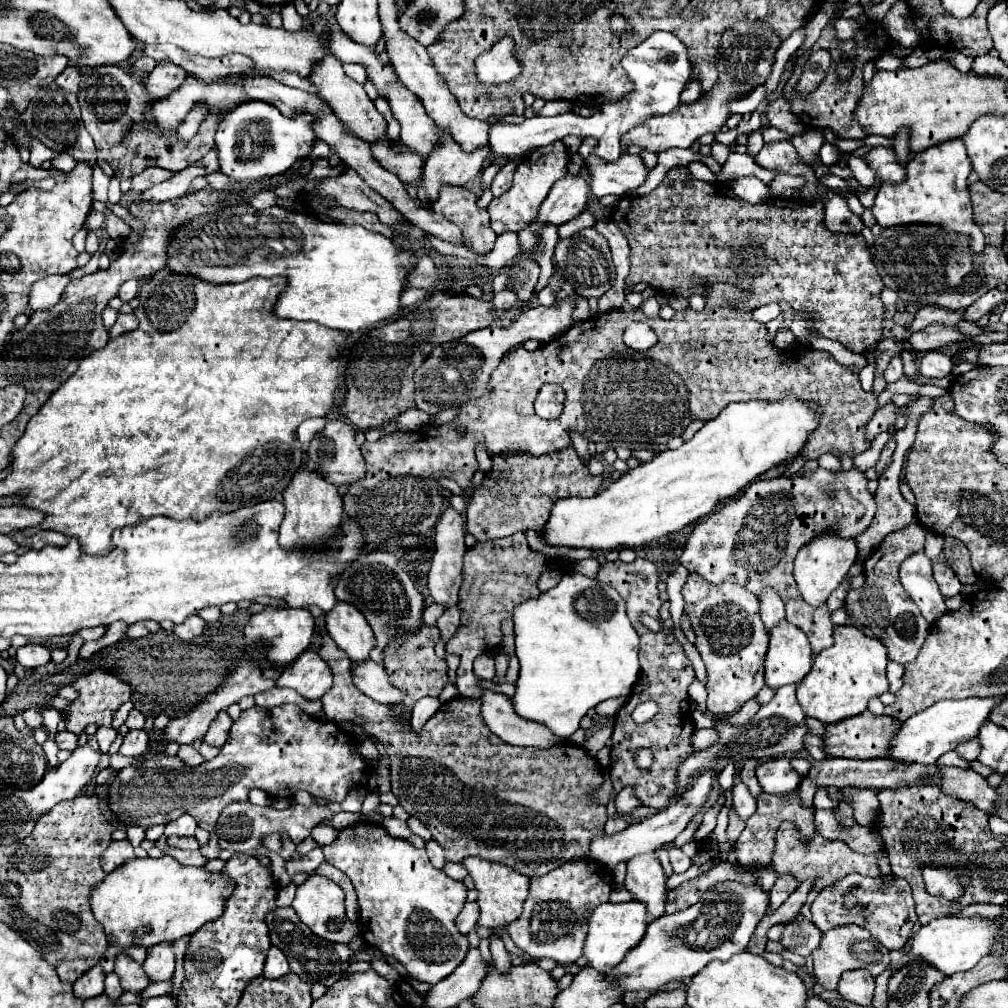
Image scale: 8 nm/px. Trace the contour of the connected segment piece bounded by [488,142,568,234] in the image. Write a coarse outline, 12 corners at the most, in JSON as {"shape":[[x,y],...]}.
{"shape":[[560,142],[522,158],[512,188],[488,206],[492,230],[528,226],[558,178]]}

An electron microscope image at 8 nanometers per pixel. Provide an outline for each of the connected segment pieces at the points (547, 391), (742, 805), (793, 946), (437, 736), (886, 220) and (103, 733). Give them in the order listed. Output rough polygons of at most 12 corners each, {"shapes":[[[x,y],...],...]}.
{"shapes":[[[544,384],[536,398],[536,414],[556,420],[564,408],[564,390]],[[744,782],[732,792],[736,814],[746,820],[756,812],[756,798]],[[792,920],[780,944],[808,956],[818,948],[822,932],[808,920]],[[334,674],[328,720],[360,722],[392,792],[444,848],[534,878],[588,856],[600,764],[570,742],[504,744],[482,702],[420,734]],[[960,138],[916,154],[908,178],[880,185],[882,228],[928,224],[982,254]],[[100,726],[96,732],[102,752],[108,752],[116,738],[114,728]]]}

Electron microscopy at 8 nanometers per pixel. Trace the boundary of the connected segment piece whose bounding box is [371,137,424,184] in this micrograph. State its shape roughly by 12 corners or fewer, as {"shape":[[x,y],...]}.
{"shape":[[385,137],[371,144],[374,159],[404,184],[420,182],[424,159],[392,152]]}

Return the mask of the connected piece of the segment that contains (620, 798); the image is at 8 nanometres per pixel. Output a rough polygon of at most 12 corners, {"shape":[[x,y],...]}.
{"shape":[[624,786],[616,796],[616,812],[630,814],[642,802],[632,786]]}

